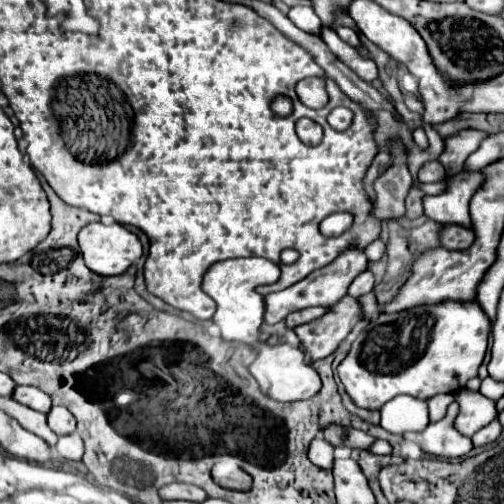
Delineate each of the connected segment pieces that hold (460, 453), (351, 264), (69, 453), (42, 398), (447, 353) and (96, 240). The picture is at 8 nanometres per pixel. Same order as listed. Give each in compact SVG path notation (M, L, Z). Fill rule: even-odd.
M452 403L448 407L446 417L442 417L436 423L428 423L424 431L418 433L404 433L404 439L414 441L420 445L422 451L436 455L436 457L464 457L472 449L472 439L466 435L460 435L460 431L454 427L454 419L458 415L458 403Z
M350 245L346 251L342 251L342 255L338 255L338 259L334 259L334 263L328 263L326 267L318 269L318 271L312 271L306 279L294 283L292 287L288 289L282 289L282 291L276 291L276 293L270 293L264 297L266 301L266 313L264 313L264 321L268 325L274 325L282 319L286 319L288 313L292 311L298 311L298 309L306 309L306 307L332 307L334 303L338 303L344 295L346 295L346 289L348 285L352 283L352 279L358 275L358 271L364 271L366 269L366 255Z
M70 433L70 435L62 435L56 443L56 451L62 453L64 459L82 459L84 455L84 443L80 439L78 433Z
M18 385L18 387L14 389L12 397L14 397L18 403L22 403L22 405L34 409L34 411L40 411L40 413L48 413L50 407L52 407L50 397L48 397L44 391L40 391L38 387Z
M448 299L438 305L418 305L400 313L380 313L358 333L350 353L338 367L338 375L354 403L364 409L380 409L386 401L402 393L418 399L428 399L438 393L456 393L468 383L468 379L478 375L490 329L492 321L476 299L470 303Z
M90 223L80 231L78 243L86 265L98 275L122 275L142 257L138 235L120 223Z

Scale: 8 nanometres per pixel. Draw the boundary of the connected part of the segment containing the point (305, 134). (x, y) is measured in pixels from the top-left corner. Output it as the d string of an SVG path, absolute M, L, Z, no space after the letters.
M302 118L296 123L296 133L303 143L313 146L320 144L323 138L322 127L308 118Z

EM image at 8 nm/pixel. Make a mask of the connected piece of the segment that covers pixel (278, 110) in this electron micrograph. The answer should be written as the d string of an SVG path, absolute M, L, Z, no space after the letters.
M283 95L277 96L271 103L271 109L278 116L288 116L293 111L292 101Z

